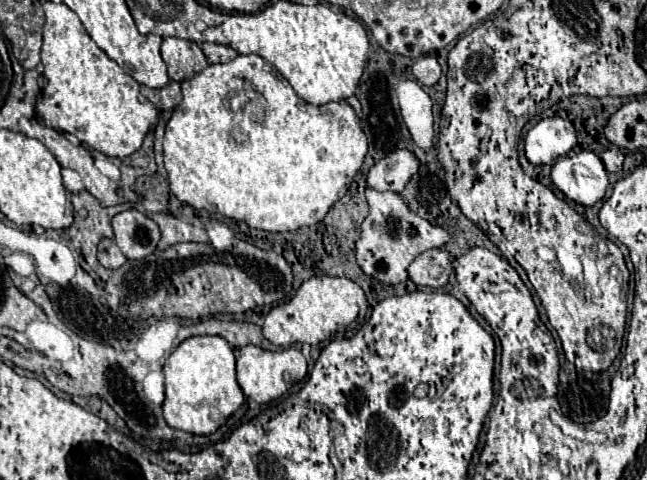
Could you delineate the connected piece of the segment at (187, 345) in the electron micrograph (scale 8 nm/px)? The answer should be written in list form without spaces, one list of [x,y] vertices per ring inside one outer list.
[[[193,336],[181,342],[163,366],[163,418],[175,430],[209,436],[219,430],[245,402],[235,376],[235,348],[221,336]]]

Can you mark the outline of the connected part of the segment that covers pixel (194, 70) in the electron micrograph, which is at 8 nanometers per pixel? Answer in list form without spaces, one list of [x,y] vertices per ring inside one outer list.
[[[165,38],[161,46],[161,56],[169,68],[169,78],[183,82],[193,78],[207,66],[207,58],[197,42],[181,38]]]

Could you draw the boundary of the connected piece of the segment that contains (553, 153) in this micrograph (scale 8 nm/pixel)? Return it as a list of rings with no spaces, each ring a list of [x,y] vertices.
[[[543,118],[525,136],[525,156],[531,164],[549,164],[573,150],[575,144],[577,136],[569,120]]]

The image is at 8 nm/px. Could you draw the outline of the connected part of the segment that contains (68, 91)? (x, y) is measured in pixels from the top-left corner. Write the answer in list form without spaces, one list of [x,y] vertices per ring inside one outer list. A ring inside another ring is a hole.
[[[43,2],[45,10],[45,26],[43,26],[43,48],[41,48],[41,64],[45,66],[43,78],[45,86],[35,104],[35,118],[43,126],[59,134],[75,134],[81,144],[103,152],[111,158],[127,158],[137,152],[157,120],[159,110],[141,94],[141,86],[133,80],[115,60],[111,60],[85,32],[79,16],[69,10],[65,4]]]

